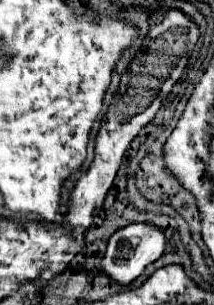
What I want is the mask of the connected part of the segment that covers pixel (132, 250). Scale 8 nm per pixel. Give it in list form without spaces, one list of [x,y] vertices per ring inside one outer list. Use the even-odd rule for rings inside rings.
[[[129,224],[121,230],[117,230],[109,242],[107,250],[103,254],[99,270],[115,284],[119,286],[129,286],[149,264],[153,264],[165,250],[165,236],[161,230],[147,226],[147,224]]]

